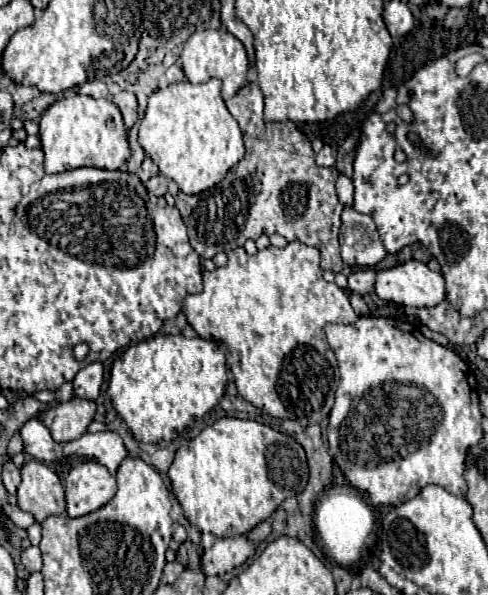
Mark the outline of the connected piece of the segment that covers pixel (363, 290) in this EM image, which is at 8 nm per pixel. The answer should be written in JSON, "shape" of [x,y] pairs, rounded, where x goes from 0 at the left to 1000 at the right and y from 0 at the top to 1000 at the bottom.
{"shape":[[[748,450],[748,454],[727,454],[715,464],[715,487],[732,491],[740,497],[752,497],[768,487],[768,457]]]}

